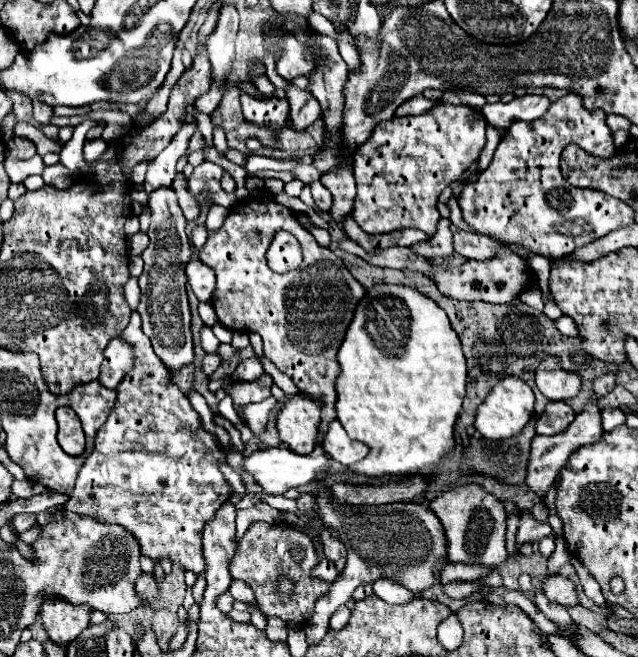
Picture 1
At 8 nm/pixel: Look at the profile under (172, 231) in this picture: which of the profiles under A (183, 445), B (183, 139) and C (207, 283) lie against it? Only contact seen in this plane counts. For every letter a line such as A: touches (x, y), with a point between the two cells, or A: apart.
A: touches (151, 343)
B: touches (159, 186)
C: touches (185, 269)

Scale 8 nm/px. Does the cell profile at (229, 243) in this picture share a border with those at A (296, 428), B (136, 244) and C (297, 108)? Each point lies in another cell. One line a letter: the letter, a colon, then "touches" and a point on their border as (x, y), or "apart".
A: touches (311, 397)
B: apart
C: apart

